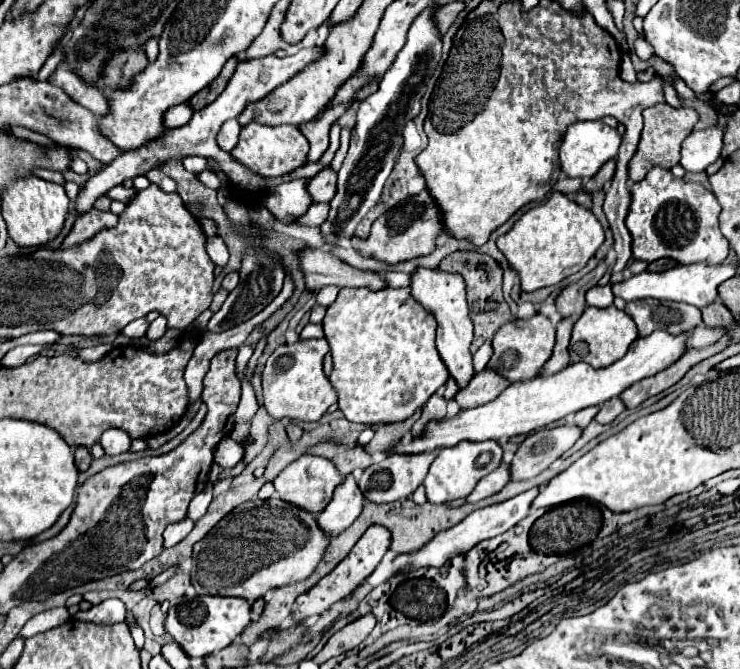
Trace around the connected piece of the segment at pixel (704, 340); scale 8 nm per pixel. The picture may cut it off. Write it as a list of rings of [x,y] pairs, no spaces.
[[[697,327],[693,333],[691,333],[691,337],[689,337],[689,347],[693,347],[693,349],[697,349],[699,345],[703,347],[703,345],[711,345],[711,343],[715,343],[715,341],[719,341],[721,337],[723,337],[723,329],[709,329],[709,327]]]

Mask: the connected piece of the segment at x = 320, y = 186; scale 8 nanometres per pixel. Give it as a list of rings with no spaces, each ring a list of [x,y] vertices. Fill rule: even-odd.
[[[323,169],[319,171],[315,177],[311,177],[307,181],[307,193],[313,201],[331,201],[331,197],[335,195],[335,177],[337,173],[333,169]]]

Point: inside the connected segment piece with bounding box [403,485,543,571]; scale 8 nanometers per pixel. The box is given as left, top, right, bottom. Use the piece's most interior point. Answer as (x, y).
(491, 521)

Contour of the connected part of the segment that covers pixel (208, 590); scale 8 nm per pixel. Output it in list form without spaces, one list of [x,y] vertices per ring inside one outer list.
[[[271,497],[261,501],[259,515],[239,515],[243,519],[225,519],[225,529],[211,529],[207,537],[203,537],[193,547],[193,571],[191,583],[197,595],[227,595],[227,597],[245,597],[251,603],[263,597],[269,589],[283,587],[289,583],[297,583],[307,579],[317,565],[323,561],[327,545],[333,537],[327,537],[323,529],[317,525],[317,517],[307,513],[305,509],[295,509],[295,505]]]

